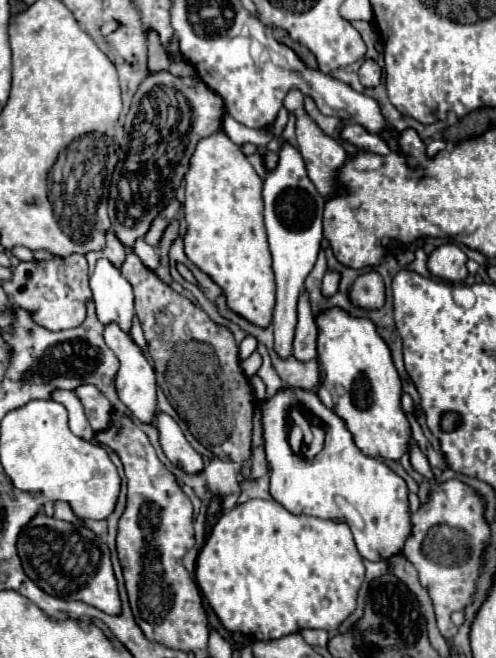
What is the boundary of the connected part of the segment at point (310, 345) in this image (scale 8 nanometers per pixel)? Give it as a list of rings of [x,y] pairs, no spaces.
[[[303,292],[299,296],[299,322],[295,330],[295,342],[293,342],[293,356],[299,362],[309,362],[317,356],[317,326],[313,322],[313,312],[309,306],[309,294]]]

